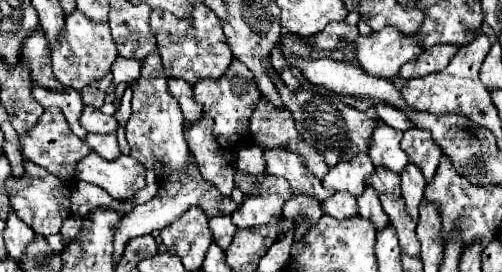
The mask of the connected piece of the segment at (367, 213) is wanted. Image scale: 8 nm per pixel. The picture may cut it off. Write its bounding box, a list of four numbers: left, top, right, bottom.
[358,187,388,231]

